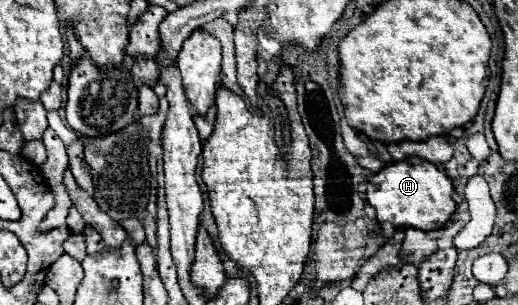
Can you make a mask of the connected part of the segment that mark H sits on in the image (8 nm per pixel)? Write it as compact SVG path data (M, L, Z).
M408 157L398 163L388 163L378 173L370 173L366 199L376 209L378 223L392 223L396 227L414 227L422 231L432 231L442 229L456 211L452 191L454 191L452 181L442 169L438 169L426 159Z

